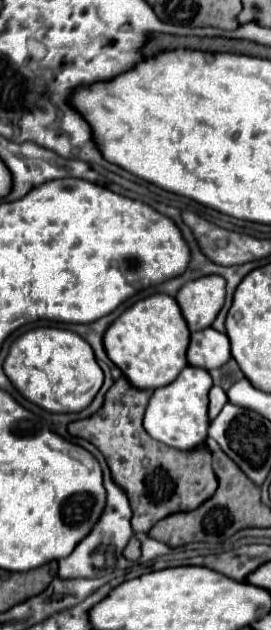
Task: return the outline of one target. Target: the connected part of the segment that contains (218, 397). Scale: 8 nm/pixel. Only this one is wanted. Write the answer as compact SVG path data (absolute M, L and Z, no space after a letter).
M212 386L208 398L210 398L210 412L208 414L210 414L210 418L214 418L222 410L222 406L228 402L228 398L220 386Z

